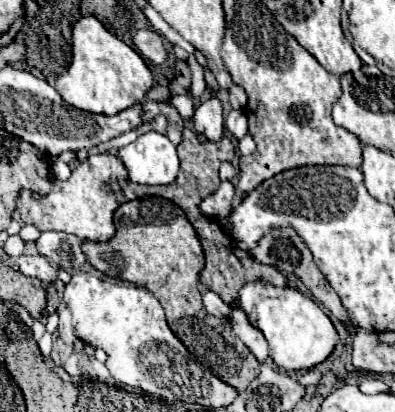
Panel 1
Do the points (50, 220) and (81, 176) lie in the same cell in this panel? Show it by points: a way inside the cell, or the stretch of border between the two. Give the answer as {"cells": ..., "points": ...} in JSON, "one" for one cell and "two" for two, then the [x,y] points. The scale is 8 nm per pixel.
{"cells":"one","points":[[75,202]]}

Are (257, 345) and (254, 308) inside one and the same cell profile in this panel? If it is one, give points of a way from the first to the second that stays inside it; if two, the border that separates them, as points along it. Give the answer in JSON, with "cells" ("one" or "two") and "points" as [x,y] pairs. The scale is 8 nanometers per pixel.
{"cells":"two","points":[[234,307],[242,309],[252,322],[252,325],[255,325],[262,331],[269,345],[269,359]]}

